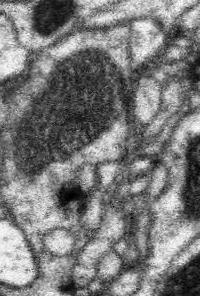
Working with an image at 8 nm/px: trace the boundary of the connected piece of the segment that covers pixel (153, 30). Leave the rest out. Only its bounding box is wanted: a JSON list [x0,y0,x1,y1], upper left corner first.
[127,17,169,68]

